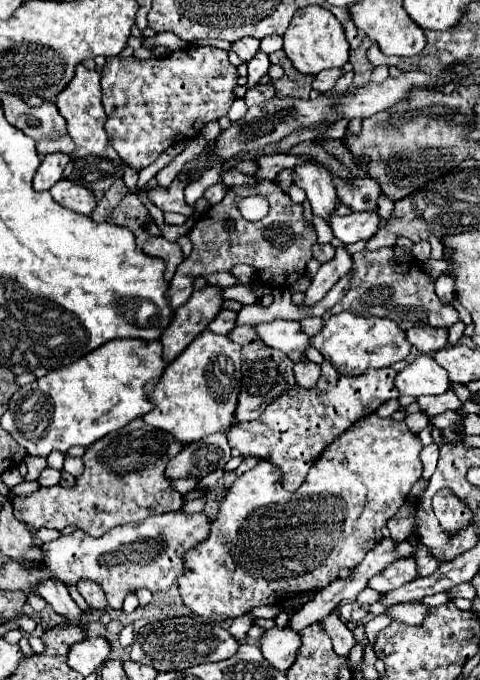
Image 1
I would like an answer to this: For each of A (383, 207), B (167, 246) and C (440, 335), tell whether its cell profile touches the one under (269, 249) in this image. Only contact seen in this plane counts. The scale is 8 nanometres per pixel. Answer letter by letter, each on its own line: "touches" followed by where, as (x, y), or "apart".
A: apart
B: touches (175, 269)
C: apart

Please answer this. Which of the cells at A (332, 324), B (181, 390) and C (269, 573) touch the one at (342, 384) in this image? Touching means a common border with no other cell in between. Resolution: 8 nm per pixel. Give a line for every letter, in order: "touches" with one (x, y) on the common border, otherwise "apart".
A: touches (356, 374)
B: touches (232, 427)
C: touches (313, 463)

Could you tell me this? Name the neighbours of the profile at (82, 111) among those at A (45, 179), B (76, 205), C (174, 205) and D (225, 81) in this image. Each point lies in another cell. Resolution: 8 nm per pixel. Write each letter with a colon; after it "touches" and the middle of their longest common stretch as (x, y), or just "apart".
A: touches (65, 166)
B: touches (81, 185)
C: apart
D: touches (105, 121)

